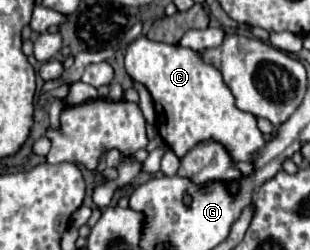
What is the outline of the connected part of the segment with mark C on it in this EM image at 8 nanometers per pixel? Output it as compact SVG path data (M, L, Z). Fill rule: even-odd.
M140 37L128 45L124 65L128 75L150 91L158 133L178 157L206 139L220 141L232 153L236 163L252 163L266 147L266 139L258 129L256 117L236 107L236 99L224 83L222 73L214 65L206 63L198 51Z

